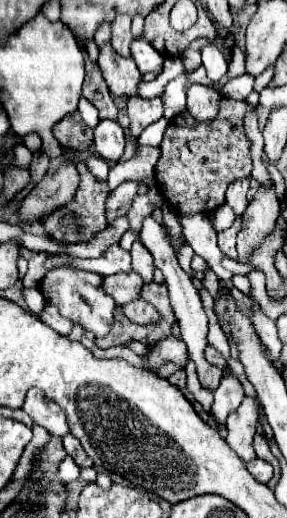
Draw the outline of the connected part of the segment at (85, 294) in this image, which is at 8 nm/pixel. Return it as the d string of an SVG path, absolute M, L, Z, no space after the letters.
M51 269L39 283L39 289L43 291L43 297L47 303L53 303L59 307L61 315L75 319L83 329L93 331L97 337L109 335L113 327L113 309L115 301L103 293L101 289L103 277L89 273L89 271L73 271L73 269Z

